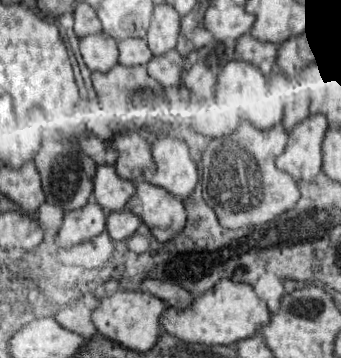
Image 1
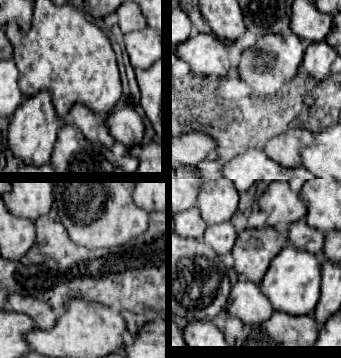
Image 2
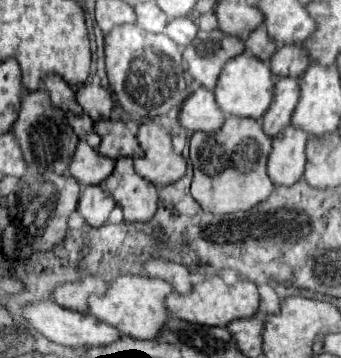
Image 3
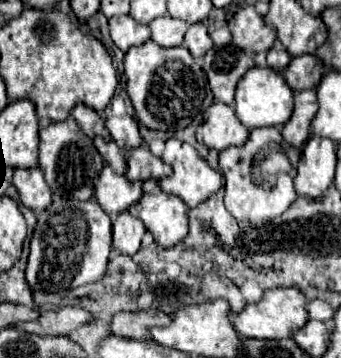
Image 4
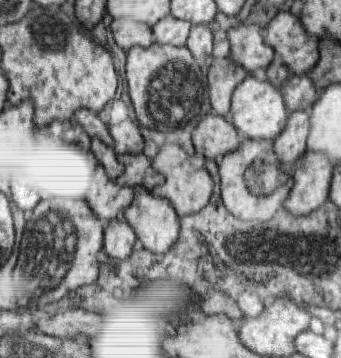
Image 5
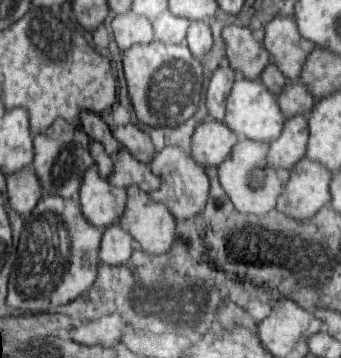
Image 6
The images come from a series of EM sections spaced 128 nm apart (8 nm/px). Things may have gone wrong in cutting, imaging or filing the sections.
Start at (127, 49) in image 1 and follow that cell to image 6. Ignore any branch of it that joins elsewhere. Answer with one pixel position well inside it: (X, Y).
(170, 30)

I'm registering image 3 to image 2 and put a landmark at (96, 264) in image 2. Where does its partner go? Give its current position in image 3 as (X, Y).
(223, 230)

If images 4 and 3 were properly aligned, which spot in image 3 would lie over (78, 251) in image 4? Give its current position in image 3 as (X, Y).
(42, 224)

